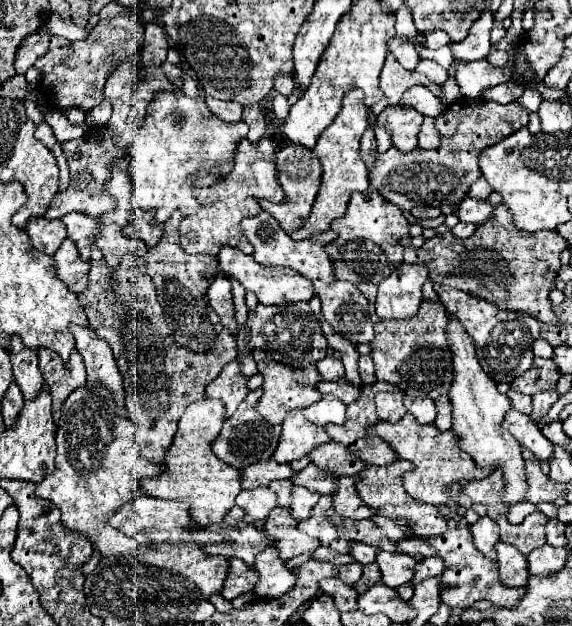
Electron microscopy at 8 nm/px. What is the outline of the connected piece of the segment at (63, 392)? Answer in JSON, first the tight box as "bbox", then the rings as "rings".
{"bbox":[37,350,85,402],"rings":[[[37,350],[39,370],[53,396],[53,402],[63,402],[75,388],[85,386],[85,362],[77,350],[69,356],[69,362],[61,362],[53,350]]]}

